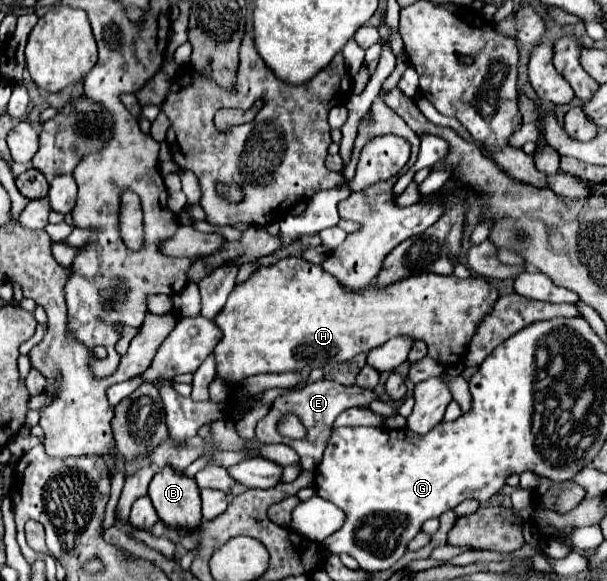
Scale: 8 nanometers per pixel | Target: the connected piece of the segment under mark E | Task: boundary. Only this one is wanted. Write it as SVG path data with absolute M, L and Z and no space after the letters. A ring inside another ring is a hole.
M313 381L313 383L307 383L303 389L291 389L289 393L277 397L269 409L269 413L257 423L257 429L255 429L255 435L259 441L263 443L285 443L289 445L291 449L295 449L301 457L301 461L305 461L303 469L305 471L315 471L321 455L313 453L313 451L323 451L325 445L327 445L327 439L329 439L329 433L331 433L331 425L333 421L337 419L339 413L343 413L345 409L351 409L351 407L369 407L373 401L379 401L379 397L375 395L375 391L369 391L369 389L363 389L363 387L345 387L345 385L339 385L335 381ZM287 413L295 413L301 417L301 421L305 423L307 427L307 439L303 441L295 441L295 439L273 439L273 433L277 433L277 421L281 415Z

